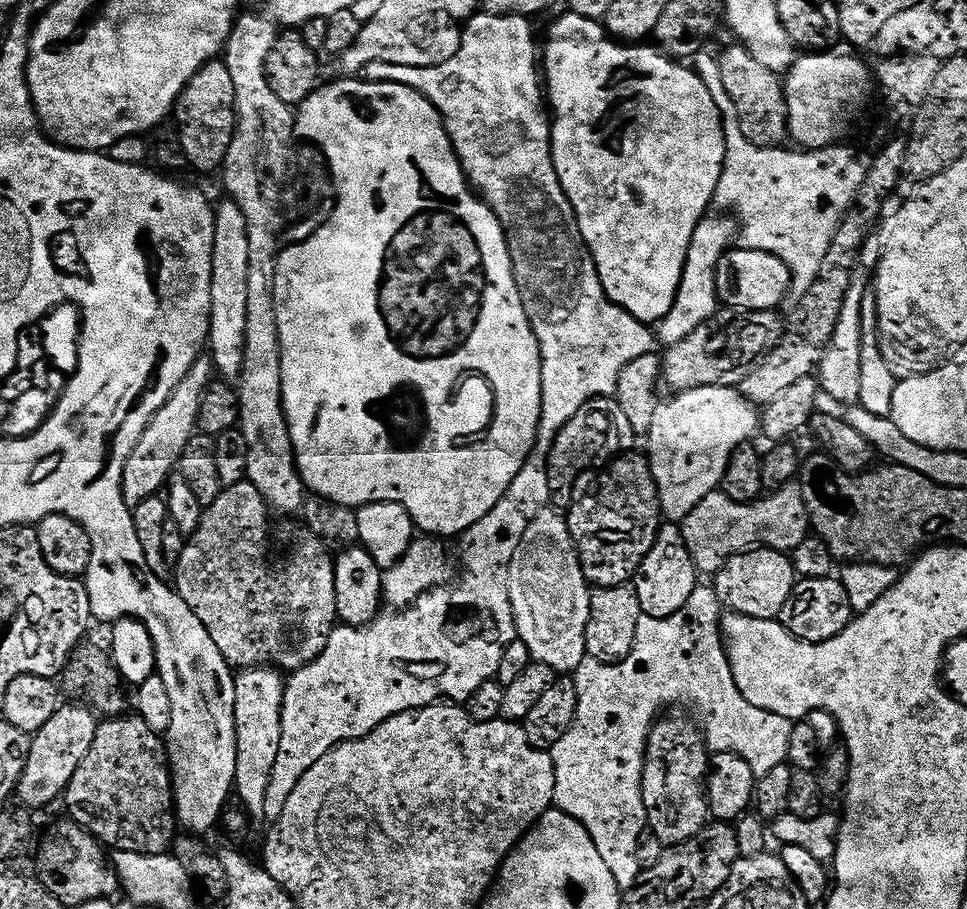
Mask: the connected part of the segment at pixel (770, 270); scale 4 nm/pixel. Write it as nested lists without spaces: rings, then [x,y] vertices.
[[[733,247],[724,253],[716,271],[716,292],[729,309],[741,312],[771,312],[779,309],[784,299],[789,299],[792,290],[792,275],[774,254],[762,250]]]

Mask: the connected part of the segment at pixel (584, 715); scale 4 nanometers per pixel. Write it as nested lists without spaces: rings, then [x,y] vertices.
[[[698,586],[694,590],[694,594],[690,594],[690,602],[686,602],[686,606],[682,606],[682,610],[678,610],[678,614],[670,614],[670,618],[650,618],[649,616],[641,615],[638,622],[636,641],[630,650],[630,654],[624,660],[618,664],[600,664],[594,658],[585,656],[584,661],[576,667],[574,679],[576,689],[578,690],[578,714],[574,718],[570,730],[566,730],[566,735],[562,738],[562,742],[558,742],[550,749],[552,761],[556,767],[554,770],[554,778],[556,779],[554,782],[554,804],[560,811],[570,814],[570,818],[574,818],[578,822],[582,822],[582,826],[586,826],[594,846],[598,846],[598,854],[602,854],[606,867],[610,870],[610,874],[614,874],[614,882],[621,890],[634,887],[636,881],[640,879],[642,871],[638,862],[638,842],[648,828],[648,815],[644,805],[644,756],[648,753],[648,735],[652,732],[653,724],[656,723],[658,717],[663,713],[660,711],[667,704],[696,704],[701,718],[704,719],[702,731],[707,747],[713,753],[733,752],[742,758],[746,758],[746,763],[749,764],[750,770],[754,770],[757,778],[770,774],[770,770],[774,770],[774,766],[782,766],[788,759],[787,750],[790,747],[793,721],[782,718],[778,714],[770,714],[766,710],[758,710],[758,706],[750,706],[750,702],[746,702],[746,698],[742,698],[742,690],[738,690],[738,686],[734,682],[734,674],[728,661],[728,653],[724,647],[722,635],[722,605],[715,587],[708,586],[708,588],[704,588],[704,586]]]

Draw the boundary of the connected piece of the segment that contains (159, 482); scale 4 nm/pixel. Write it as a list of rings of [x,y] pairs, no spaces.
[[[201,358],[190,366],[186,378],[178,382],[174,394],[158,410],[156,417],[149,422],[134,454],[126,462],[124,471],[124,500],[129,508],[137,508],[146,498],[157,495],[167,485],[169,476],[177,471],[182,454],[192,436],[197,435],[198,410],[202,410],[204,393],[214,382],[214,365],[211,359]]]

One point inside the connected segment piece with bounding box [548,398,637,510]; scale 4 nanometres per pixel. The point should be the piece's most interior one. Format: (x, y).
(599, 433)

